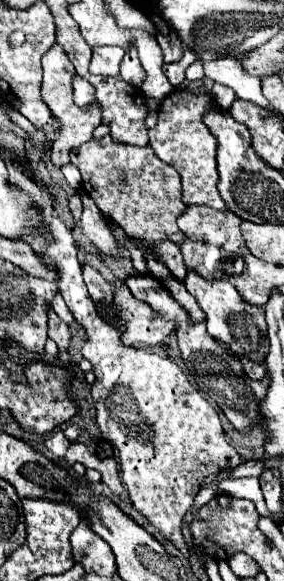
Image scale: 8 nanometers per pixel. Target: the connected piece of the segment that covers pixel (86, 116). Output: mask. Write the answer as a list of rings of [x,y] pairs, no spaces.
[[[55,45],[51,47],[45,55],[43,55],[43,87],[41,87],[41,97],[43,101],[49,105],[49,109],[55,113],[55,117],[61,121],[61,131],[55,137],[55,141],[51,143],[51,163],[61,169],[63,165],[69,165],[69,151],[73,149],[73,145],[81,145],[87,143],[95,131],[95,127],[99,127],[101,123],[101,113],[99,113],[99,105],[91,105],[91,109],[79,109],[73,105],[73,65],[69,61],[69,57],[63,53],[63,47]]]

